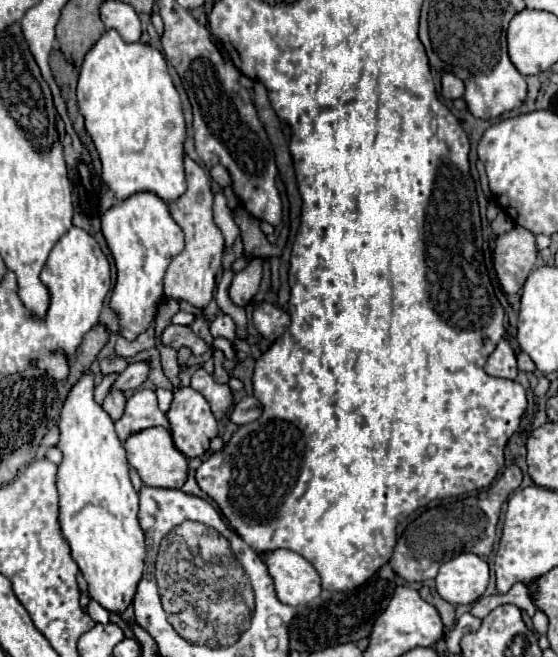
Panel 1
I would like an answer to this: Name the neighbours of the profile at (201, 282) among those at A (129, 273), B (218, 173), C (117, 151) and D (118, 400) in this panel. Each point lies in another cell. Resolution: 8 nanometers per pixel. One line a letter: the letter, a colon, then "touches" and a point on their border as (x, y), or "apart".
A: touches (179, 252)
B: touches (210, 177)
C: touches (185, 179)
D: apart

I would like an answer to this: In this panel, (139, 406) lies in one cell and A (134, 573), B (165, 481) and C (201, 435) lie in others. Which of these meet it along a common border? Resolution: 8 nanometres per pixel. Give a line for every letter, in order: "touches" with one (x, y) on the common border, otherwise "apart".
A: touches (116, 433)
B: touches (144, 429)
C: touches (167, 419)

